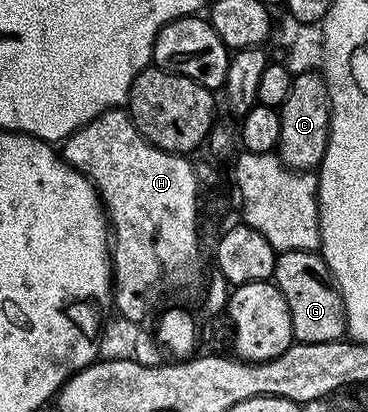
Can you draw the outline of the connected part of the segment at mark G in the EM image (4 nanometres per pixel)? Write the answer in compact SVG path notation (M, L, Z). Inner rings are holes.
M301 249L280 252L275 259L273 282L289 307L292 335L298 344L329 343L344 336L343 300L339 298L331 272L327 270L327 265L318 252Z

